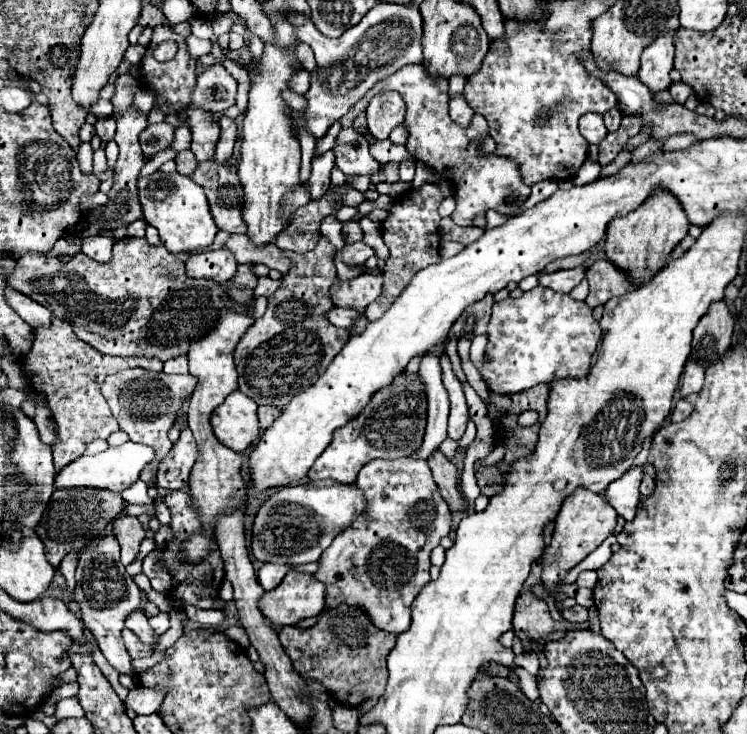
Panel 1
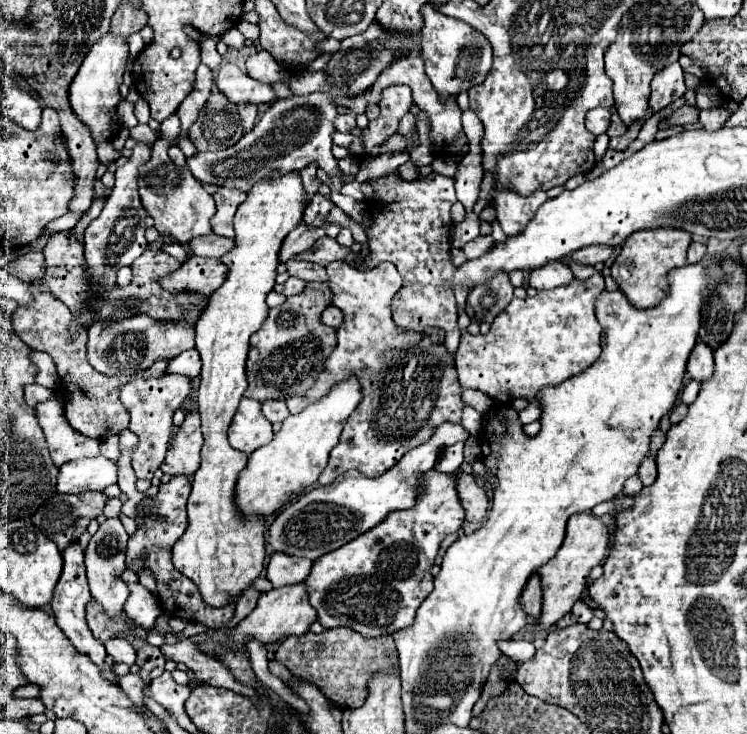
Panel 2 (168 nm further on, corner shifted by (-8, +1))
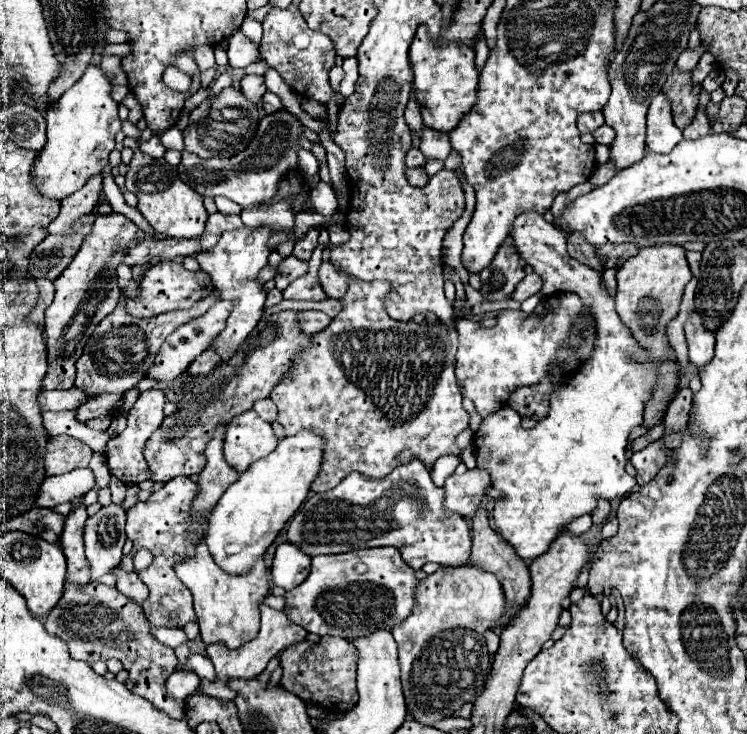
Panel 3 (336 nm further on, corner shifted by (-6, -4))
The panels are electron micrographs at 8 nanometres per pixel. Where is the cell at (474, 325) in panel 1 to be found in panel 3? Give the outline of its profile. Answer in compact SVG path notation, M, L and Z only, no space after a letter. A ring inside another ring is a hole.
M506 238L500 246L498 254L494 256L492 264L482 270L482 296L488 302L502 302L510 300L510 294L514 292L516 284L524 278L524 266L526 262L516 256L512 238Z

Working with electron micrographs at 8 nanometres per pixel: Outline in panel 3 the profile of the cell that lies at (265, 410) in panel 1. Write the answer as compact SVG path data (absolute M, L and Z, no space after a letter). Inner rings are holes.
M270 398L258 400L258 402L254 404L254 410L256 410L256 414L258 414L262 420L266 420L266 422L276 422L276 418L278 418L276 404L274 404Z

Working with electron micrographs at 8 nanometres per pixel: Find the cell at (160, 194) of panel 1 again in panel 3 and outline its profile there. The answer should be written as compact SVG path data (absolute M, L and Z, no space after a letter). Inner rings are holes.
M132 144L134 158L126 172L126 188L136 194L138 198L138 210L148 220L148 224L172 238L200 238L204 232L204 224L208 218L208 212L204 208L202 196L196 194L188 184L184 184L178 176L178 170L172 168L164 158L152 158L142 152L138 152L136 144Z

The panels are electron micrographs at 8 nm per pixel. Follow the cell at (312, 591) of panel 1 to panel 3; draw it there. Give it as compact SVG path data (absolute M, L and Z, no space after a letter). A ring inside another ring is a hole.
M260 604L258 608L260 608L260 630L256 634L256 638L244 642L240 648L234 648L234 650L228 648L224 642L216 642L206 648L208 658L212 660L212 664L216 668L216 682L202 682L198 692L208 694L208 696L218 696L220 700L232 700L234 692L228 690L228 686L226 686L228 678L256 678L266 668L266 662L270 658L280 654L284 648L306 640L308 632L302 626L288 622L288 616L282 610L274 610L266 604Z

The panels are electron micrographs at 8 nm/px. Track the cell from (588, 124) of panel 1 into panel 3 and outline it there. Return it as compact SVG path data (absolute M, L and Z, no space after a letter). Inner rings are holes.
M588 112L578 118L578 130L580 132L594 132L604 124L604 114L602 112Z

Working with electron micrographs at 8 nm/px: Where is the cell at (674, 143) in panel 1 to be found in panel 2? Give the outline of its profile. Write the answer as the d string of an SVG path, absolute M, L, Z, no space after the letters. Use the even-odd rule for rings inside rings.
M712 107L712 109L700 111L700 121L704 123L704 129L708 129L708 131L722 129L726 125L728 117L730 117L730 111L724 107Z

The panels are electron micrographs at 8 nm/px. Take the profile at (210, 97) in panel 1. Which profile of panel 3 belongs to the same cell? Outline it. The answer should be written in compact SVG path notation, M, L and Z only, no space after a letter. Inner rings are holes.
M266 92L262 97L262 106L267 114L271 114L272 112L276 112L276 110L282 108L282 102L280 102L280 98L278 98L276 94Z

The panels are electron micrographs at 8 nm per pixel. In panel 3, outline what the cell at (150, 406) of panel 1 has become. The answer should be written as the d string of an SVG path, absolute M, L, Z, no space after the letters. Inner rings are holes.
M152 388L152 390L146 390L144 394L140 394L136 406L132 408L132 414L128 414L128 428L108 442L108 446L106 446L108 468L122 482L126 482L126 484L140 484L140 482L150 478L150 468L148 468L148 462L144 458L144 446L146 446L148 438L152 436L152 432L158 430L162 420L166 418L164 416L164 404L166 402L168 402L166 394L162 390L158 390L158 388Z

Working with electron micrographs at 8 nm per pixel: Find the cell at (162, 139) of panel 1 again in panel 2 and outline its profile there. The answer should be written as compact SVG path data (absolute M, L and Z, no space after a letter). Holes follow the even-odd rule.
M138 123L136 127L130 129L130 137L136 139L136 141L146 141L146 143L154 143L156 141L156 133L148 125L142 125L142 123Z

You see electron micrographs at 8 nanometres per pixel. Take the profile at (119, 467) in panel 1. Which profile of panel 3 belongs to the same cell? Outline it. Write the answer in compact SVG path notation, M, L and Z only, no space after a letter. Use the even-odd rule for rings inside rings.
M76 468L72 472L60 476L48 476L46 482L40 486L38 506L54 508L62 502L72 502L82 498L88 490L96 488L96 478L90 468Z

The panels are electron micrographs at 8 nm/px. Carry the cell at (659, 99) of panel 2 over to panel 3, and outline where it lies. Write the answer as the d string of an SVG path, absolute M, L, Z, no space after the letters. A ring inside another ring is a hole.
M664 92L652 100L646 126L646 146L658 154L668 154L684 138L682 130L672 122L672 104Z

